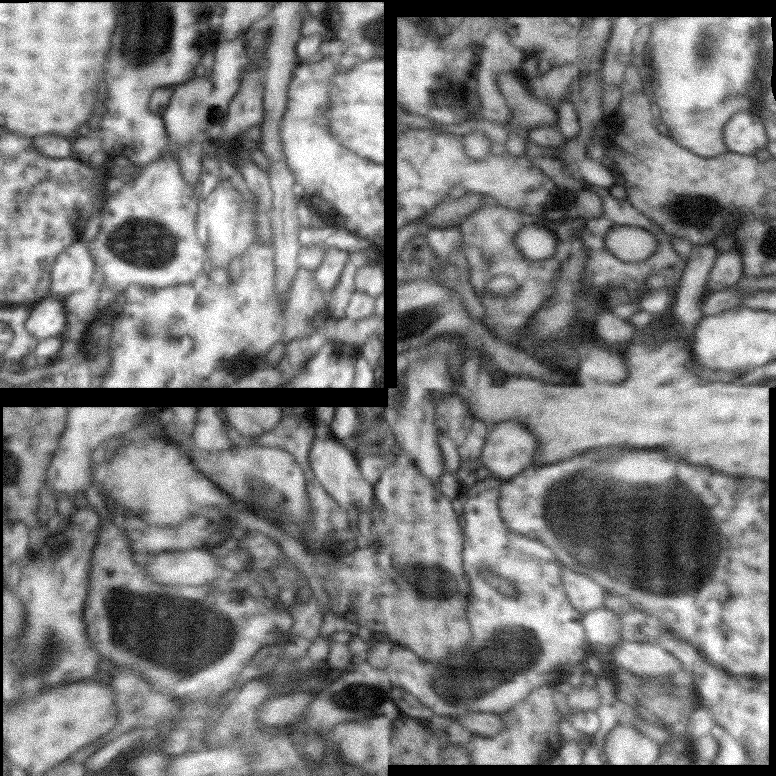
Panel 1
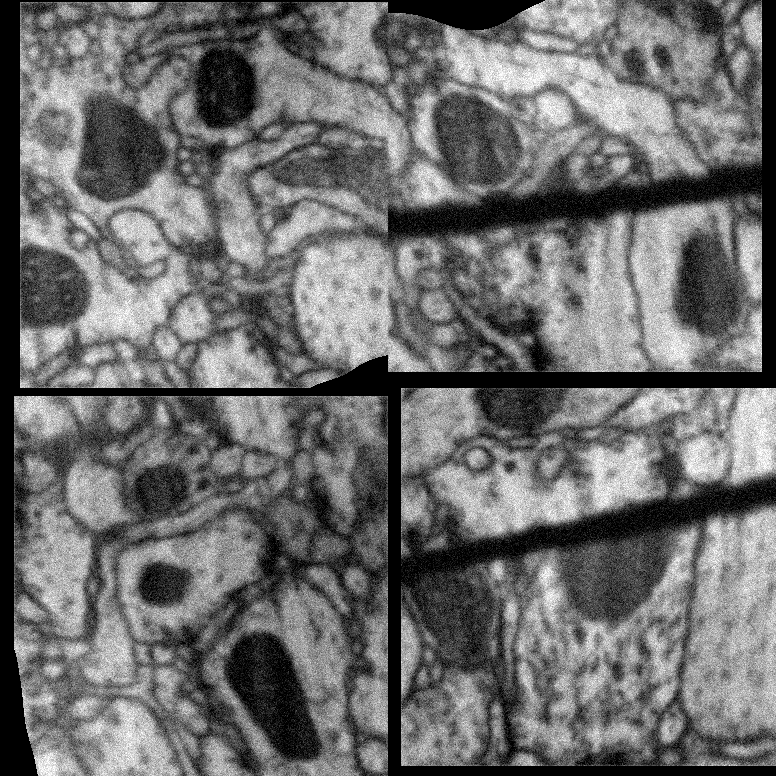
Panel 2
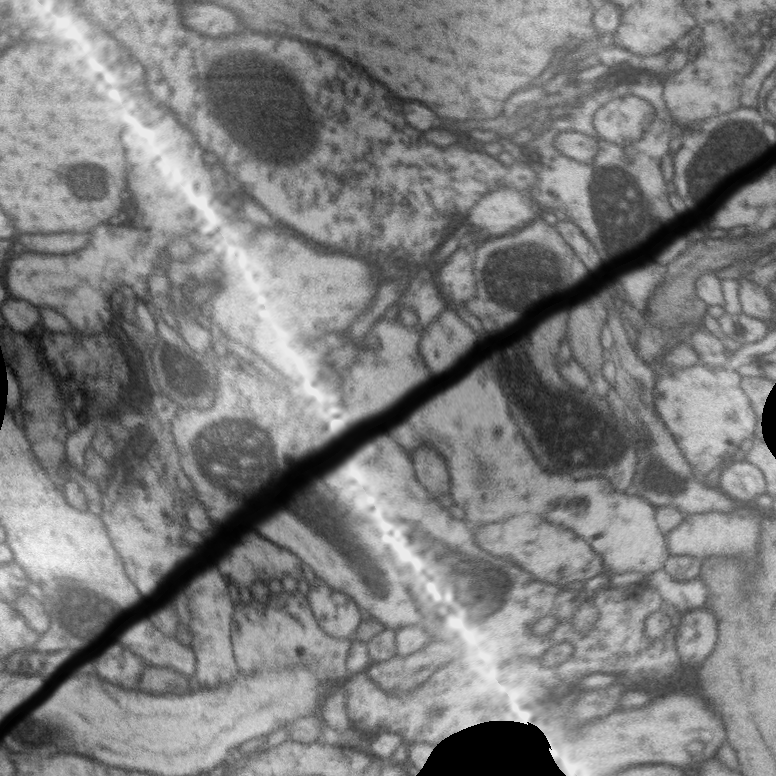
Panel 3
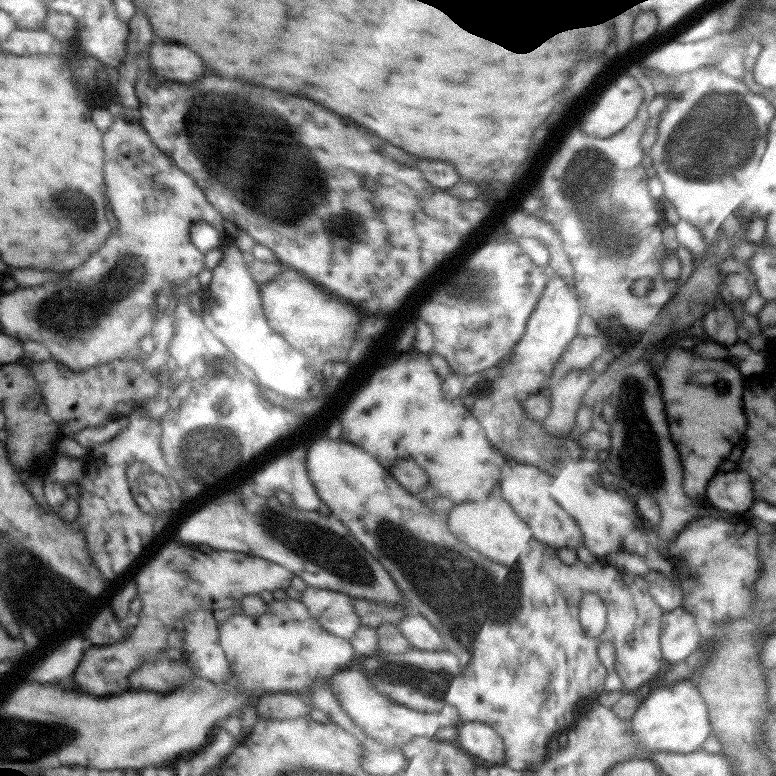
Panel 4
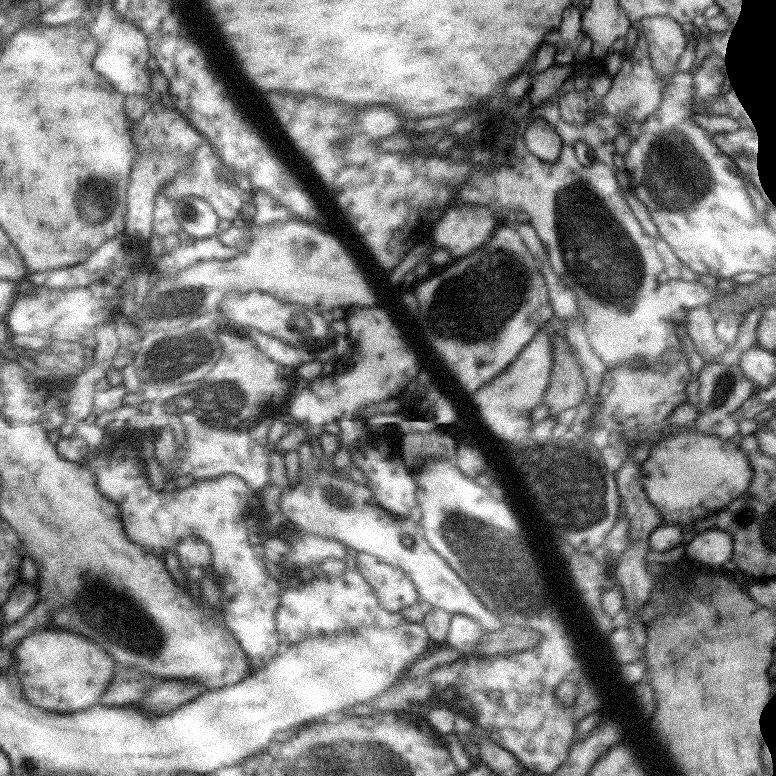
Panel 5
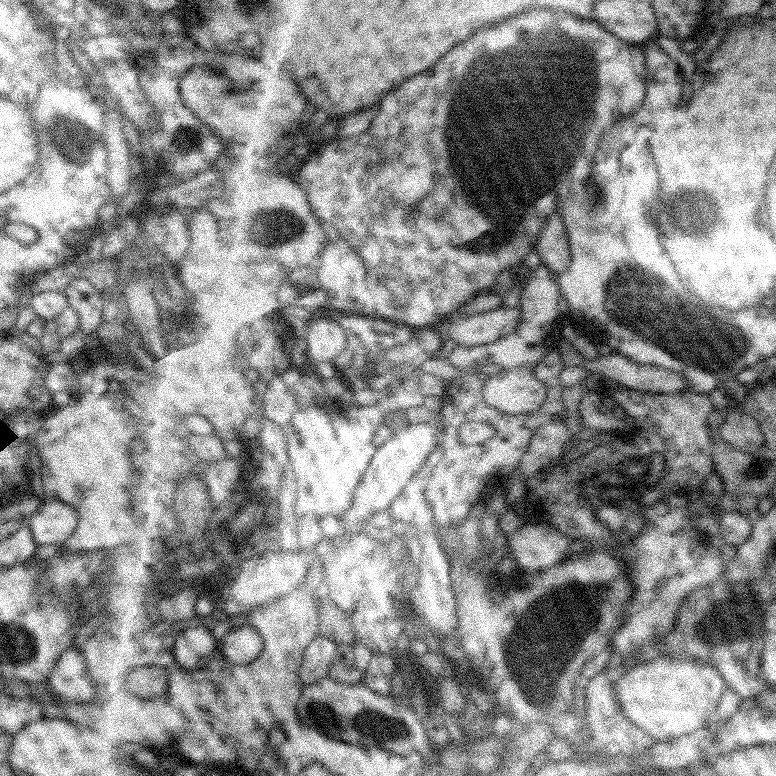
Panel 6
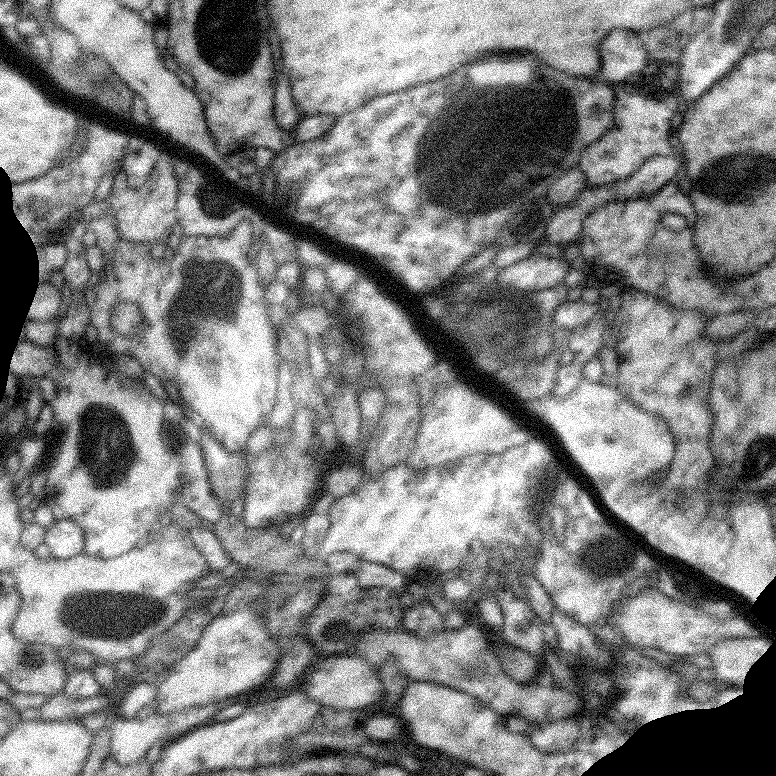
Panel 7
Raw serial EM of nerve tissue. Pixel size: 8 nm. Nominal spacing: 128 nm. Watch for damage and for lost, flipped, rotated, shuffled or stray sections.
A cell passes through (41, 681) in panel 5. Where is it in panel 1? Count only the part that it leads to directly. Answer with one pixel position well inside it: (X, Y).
(37, 734)

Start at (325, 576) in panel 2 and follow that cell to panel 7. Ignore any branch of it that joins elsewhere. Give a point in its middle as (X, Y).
(203, 539)

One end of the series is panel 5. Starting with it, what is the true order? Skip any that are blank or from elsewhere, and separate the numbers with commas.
5, 3, 4, 6, 1, 7, 2

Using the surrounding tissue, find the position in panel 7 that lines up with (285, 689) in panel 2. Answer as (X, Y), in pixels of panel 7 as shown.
(126, 604)

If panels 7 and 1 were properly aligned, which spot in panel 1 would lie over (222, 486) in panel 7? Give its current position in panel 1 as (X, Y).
(582, 65)

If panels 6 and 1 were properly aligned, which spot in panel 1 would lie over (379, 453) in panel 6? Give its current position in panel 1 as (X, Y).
(373, 487)

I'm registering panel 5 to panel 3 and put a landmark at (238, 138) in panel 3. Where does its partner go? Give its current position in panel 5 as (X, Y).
(243, 145)

